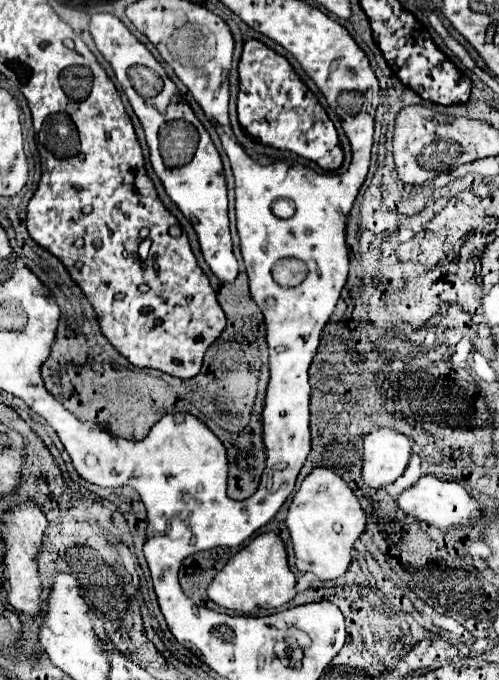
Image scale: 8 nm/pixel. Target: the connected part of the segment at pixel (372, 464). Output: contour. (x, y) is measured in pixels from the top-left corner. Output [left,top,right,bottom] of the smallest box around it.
[362,428,410,488]

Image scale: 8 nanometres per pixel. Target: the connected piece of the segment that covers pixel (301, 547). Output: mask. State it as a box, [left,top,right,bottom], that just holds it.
[284,468,366,580]

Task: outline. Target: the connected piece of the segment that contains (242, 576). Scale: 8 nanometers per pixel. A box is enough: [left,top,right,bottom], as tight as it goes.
[208,532,296,614]

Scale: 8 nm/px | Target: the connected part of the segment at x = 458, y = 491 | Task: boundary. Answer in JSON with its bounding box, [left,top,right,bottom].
[398,476,482,532]

